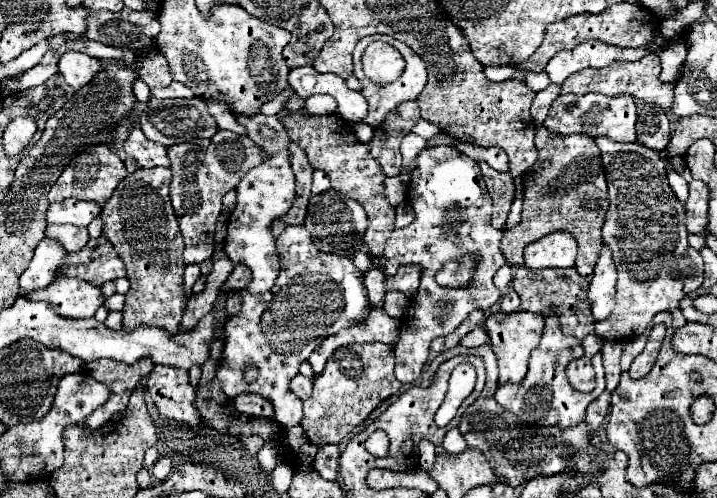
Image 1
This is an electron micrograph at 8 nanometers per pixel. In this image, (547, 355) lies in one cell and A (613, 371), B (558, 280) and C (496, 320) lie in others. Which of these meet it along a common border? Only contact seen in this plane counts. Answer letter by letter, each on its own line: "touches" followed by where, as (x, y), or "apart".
A: touches (603, 369)
B: touches (556, 317)
C: touches (529, 356)

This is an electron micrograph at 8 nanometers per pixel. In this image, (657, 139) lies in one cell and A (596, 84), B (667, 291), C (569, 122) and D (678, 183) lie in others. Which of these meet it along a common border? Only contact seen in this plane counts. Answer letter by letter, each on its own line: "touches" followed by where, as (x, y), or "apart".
A: touches (656, 105)
B: touches (649, 147)
C: touches (634, 125)
D: apart

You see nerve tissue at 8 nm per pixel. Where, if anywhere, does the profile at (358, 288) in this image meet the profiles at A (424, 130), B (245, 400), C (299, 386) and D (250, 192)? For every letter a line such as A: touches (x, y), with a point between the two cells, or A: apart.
A: apart
B: touches (262, 396)
C: touches (291, 388)
D: touches (275, 278)

